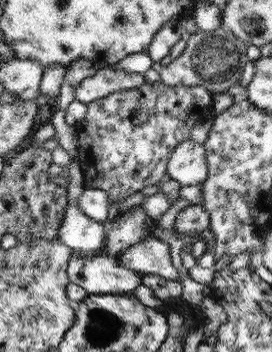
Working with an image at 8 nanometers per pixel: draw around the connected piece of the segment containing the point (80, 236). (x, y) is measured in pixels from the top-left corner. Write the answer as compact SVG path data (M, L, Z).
M72 158L70 164L75 165L71 168L69 174L70 184L67 190L67 206L65 209L62 223L58 228L57 239L68 247L72 248L72 251L80 257L86 257L86 255L102 255L106 254L105 243L106 234L104 233L104 225L99 220L92 219L81 210L79 206L79 199L83 195L83 191L86 188L86 179L81 168L78 166L78 159Z

